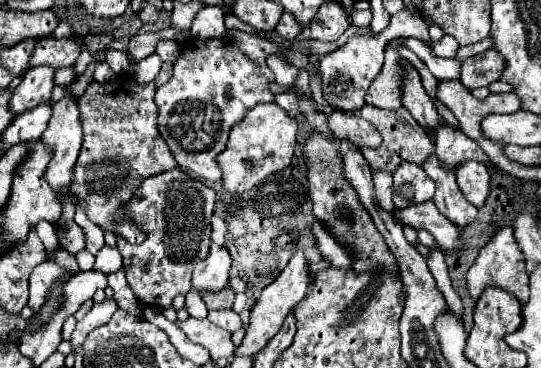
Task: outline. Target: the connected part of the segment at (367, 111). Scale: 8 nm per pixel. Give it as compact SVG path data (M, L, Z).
M364 104L362 108L358 110L352 110L352 112L346 112L342 108L334 108L346 116L356 116L356 118L364 118L366 122L370 122L382 136L382 144L376 146L376 148L368 148L368 146L362 146L362 154L364 158L370 162L370 168L372 170L396 170L396 166L400 164L400 160L408 160L408 162L416 162L420 164L428 154L432 154L432 140L424 134L422 126L410 116L408 110L404 110L404 106L400 106L398 110L382 110L382 108L376 108L372 104Z

